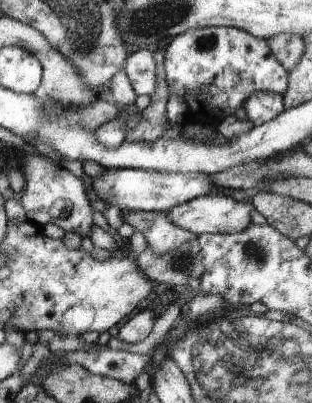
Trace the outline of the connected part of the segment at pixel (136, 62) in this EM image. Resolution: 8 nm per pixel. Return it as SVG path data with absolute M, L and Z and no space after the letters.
M134 48L123 64L124 72L138 95L152 96L157 89L157 64L151 48Z

